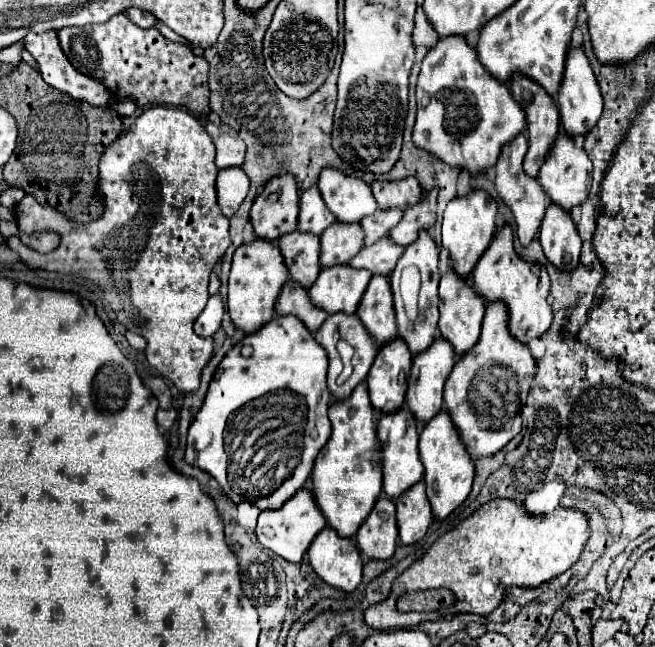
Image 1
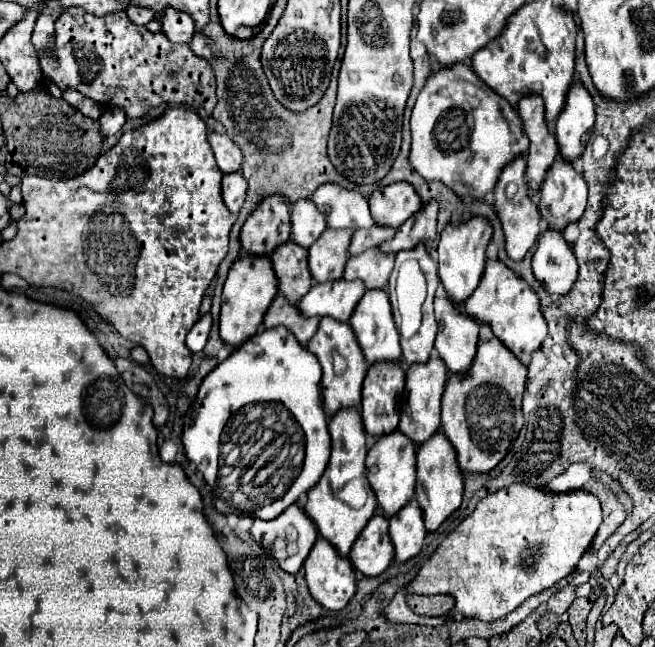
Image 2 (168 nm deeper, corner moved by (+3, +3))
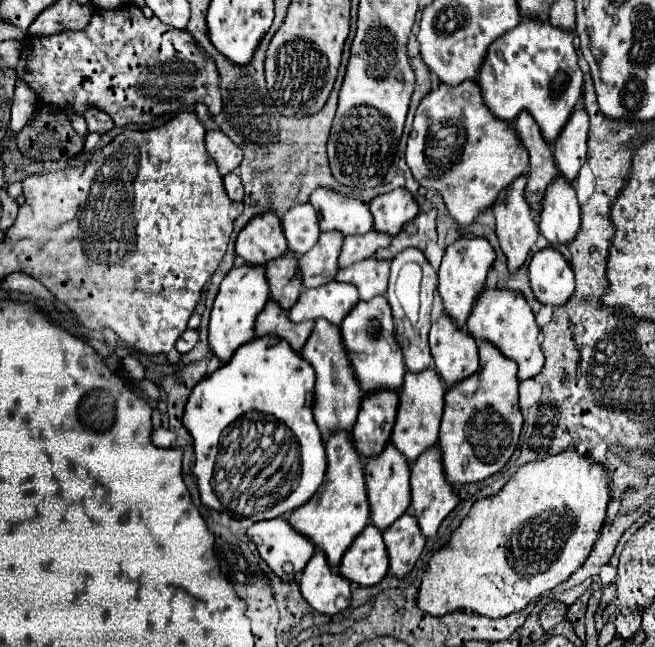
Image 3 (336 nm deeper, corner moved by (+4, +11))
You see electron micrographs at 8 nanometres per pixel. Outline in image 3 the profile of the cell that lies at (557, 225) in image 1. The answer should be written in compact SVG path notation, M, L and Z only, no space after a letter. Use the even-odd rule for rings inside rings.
M553 246L533 254L529 264L529 278L533 294L541 304L561 306L569 300L575 288L571 264Z

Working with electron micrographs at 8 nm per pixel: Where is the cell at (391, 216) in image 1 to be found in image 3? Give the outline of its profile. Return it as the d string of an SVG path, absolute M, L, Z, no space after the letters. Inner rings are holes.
M367 232L367 234L359 234L359 236L345 236L345 244L339 256L339 266L351 266L359 260L365 260L369 256L373 256L377 252L377 248L387 248L387 244L391 244L391 236L387 236L385 232Z

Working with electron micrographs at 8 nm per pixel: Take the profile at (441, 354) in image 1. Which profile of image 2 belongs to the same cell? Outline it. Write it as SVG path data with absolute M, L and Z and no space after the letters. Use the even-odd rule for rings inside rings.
M430 358L428 364L412 364L406 372L406 404L410 412L400 414L398 430L408 436L416 446L424 444L440 430L440 398L444 392L444 384L448 378L448 370L440 358Z

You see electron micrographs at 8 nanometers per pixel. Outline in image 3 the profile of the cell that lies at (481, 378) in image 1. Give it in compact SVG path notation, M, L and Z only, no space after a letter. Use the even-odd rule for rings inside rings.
M487 340L479 342L479 370L447 388L439 432L443 466L451 484L479 482L505 466L517 448L523 416L519 410L519 378L513 360L507 360Z

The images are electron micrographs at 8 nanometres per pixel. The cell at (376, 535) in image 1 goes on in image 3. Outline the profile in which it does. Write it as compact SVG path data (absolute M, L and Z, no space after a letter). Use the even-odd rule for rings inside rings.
M369 524L345 552L339 572L359 586L373 586L387 574L387 570L389 556L383 544L381 530Z

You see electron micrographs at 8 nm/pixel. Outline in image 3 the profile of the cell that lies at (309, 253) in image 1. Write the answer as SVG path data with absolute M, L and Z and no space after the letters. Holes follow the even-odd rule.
M285 252L285 256L269 260L265 264L265 270L267 270L269 288L271 288L271 298L275 298L285 310L289 310L299 298L303 288L299 260L295 252Z

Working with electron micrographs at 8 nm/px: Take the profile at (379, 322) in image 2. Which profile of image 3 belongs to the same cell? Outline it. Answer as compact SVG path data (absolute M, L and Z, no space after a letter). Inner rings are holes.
M375 296L371 300L361 300L343 320L341 324L343 344L349 352L351 364L355 368L355 376L363 388L363 392L373 392L381 388L399 390L405 376L405 364L395 340L395 326L391 316L391 306L385 296Z

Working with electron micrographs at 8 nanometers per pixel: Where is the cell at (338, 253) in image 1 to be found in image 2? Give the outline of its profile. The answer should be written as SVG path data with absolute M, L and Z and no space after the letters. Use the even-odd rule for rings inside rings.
M326 228L322 236L308 248L308 264L314 282L338 280L344 274L344 264L348 260L348 244L352 230L330 230Z

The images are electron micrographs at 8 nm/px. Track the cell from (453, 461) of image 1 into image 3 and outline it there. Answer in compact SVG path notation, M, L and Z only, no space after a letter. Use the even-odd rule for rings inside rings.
M439 446L427 448L419 460L411 464L411 510L413 516L419 522L419 528L423 536L433 536L443 522L443 518L459 504L459 496L453 490L451 482L443 476L443 462L441 462L441 452Z

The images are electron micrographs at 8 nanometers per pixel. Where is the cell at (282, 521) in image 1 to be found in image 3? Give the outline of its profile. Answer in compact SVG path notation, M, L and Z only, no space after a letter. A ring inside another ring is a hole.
M281 516L255 522L247 530L247 536L257 544L257 550L269 568L283 580L295 580L315 552L311 540L303 538L301 532L295 532ZM283 564L293 564L293 572L285 572Z

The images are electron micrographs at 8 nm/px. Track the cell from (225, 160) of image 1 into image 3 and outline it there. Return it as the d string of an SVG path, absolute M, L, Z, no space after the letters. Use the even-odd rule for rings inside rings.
M209 130L205 142L207 142L207 152L217 162L221 176L233 172L241 164L243 152L221 130Z

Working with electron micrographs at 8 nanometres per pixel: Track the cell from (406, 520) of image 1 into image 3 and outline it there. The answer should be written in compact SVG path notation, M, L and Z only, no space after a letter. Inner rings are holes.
M405 512L387 530L383 530L383 540L387 546L391 572L397 576L405 576L407 572L411 572L425 546L425 536L415 516Z

